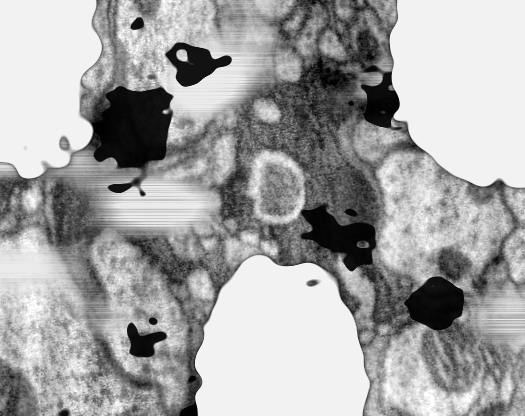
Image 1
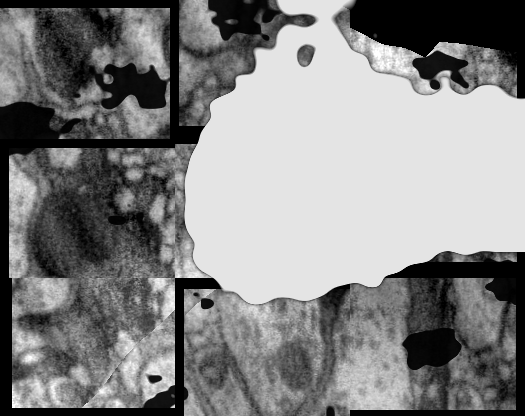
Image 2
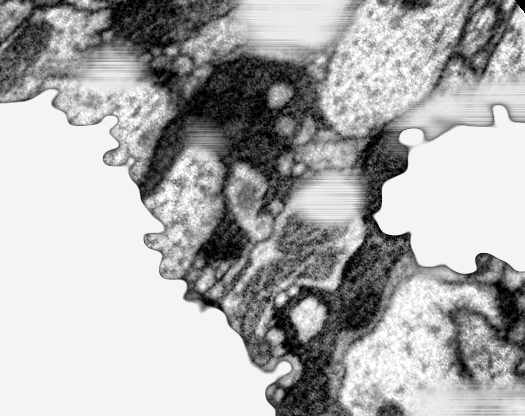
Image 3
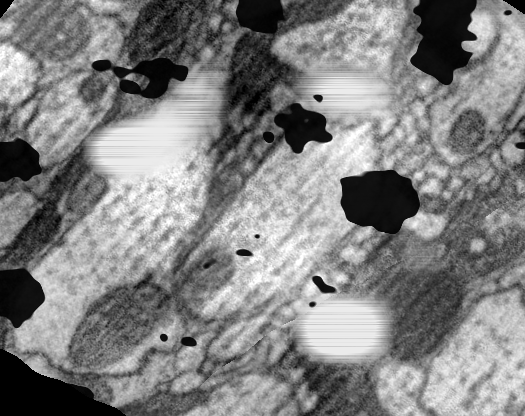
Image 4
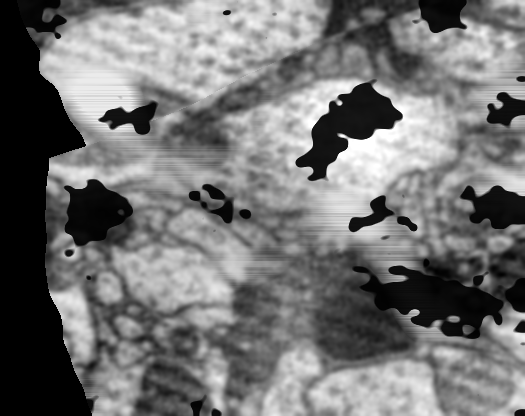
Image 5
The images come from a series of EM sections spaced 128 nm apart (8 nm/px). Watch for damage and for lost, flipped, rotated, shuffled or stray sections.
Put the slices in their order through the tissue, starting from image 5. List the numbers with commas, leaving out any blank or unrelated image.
5, 4, 2, 1, 3

